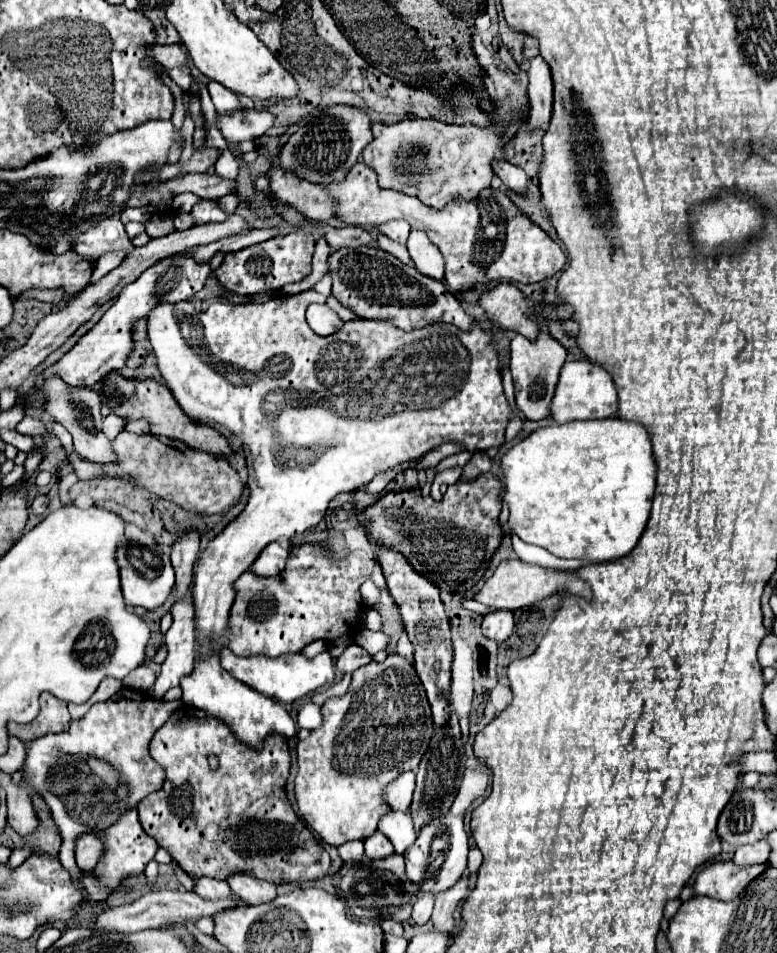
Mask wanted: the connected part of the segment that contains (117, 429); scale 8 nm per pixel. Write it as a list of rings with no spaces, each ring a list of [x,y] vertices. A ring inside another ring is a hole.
[[[111,413],[111,415],[105,419],[105,435],[113,441],[113,439],[115,439],[123,429],[125,429],[125,425],[127,425],[125,419],[121,419],[119,415]]]

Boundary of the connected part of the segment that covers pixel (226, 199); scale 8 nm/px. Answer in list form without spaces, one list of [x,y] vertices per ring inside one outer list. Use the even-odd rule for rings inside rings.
[[[229,194],[216,201],[225,213],[231,215],[235,213],[235,210],[240,202],[240,198],[235,194]]]

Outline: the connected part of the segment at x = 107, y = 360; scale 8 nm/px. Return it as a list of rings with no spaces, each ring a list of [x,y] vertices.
[[[187,249],[187,253],[161,259],[157,265],[149,267],[135,283],[125,285],[119,297],[115,299],[113,307],[103,315],[103,319],[87,335],[83,335],[79,343],[69,353],[65,353],[55,365],[47,367],[41,375],[37,375],[33,393],[35,395],[41,393],[49,377],[59,377],[69,387],[81,387],[81,385],[91,387],[99,383],[103,377],[107,377],[111,371],[121,371],[133,349],[133,339],[131,339],[133,323],[139,317],[147,317],[147,313],[159,303],[177,303],[183,299],[191,299],[205,285],[205,279],[211,275],[209,263],[197,263],[189,251],[191,249]]]

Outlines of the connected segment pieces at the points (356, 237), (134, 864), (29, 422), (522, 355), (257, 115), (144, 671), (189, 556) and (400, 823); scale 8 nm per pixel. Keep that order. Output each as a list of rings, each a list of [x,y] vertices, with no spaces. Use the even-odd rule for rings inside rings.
[[[343,227],[343,229],[327,229],[327,241],[337,251],[341,247],[379,247],[377,239],[363,227]]]
[[[135,809],[125,813],[125,817],[121,817],[121,821],[117,821],[117,825],[111,825],[105,833],[101,833],[101,839],[105,843],[105,855],[99,861],[99,865],[93,869],[93,873],[97,873],[109,889],[117,889],[125,877],[141,875],[145,871],[147,863],[153,859],[155,851],[159,849],[157,841],[143,831]]]
[[[25,417],[17,427],[15,427],[19,433],[23,433],[23,435],[45,435],[45,427],[43,427],[43,423],[39,421],[39,419],[33,419],[33,417]]]
[[[545,329],[539,333],[537,341],[529,341],[523,335],[517,335],[511,341],[511,373],[515,383],[515,401],[521,413],[529,421],[541,421],[551,415],[549,407],[555,395],[555,387],[557,387],[565,357],[567,357],[565,347],[557,339],[553,339],[553,335]]]
[[[239,105],[237,111],[219,115],[215,125],[226,140],[243,142],[252,140],[253,137],[265,135],[265,131],[273,125],[273,115],[269,111],[255,111],[245,105]]]
[[[139,665],[137,669],[133,669],[133,671],[125,677],[123,685],[133,687],[133,689],[141,689],[141,691],[147,691],[147,689],[153,685],[153,681],[155,680],[155,674],[147,667],[147,665]]]
[[[189,529],[185,535],[179,535],[175,545],[171,547],[171,563],[177,573],[175,583],[175,599],[179,599],[193,581],[193,563],[199,553],[199,535],[197,531]]]
[[[389,811],[379,821],[379,831],[389,837],[389,841],[395,847],[395,853],[405,853],[409,845],[417,839],[417,833],[413,829],[413,821],[407,813]]]

